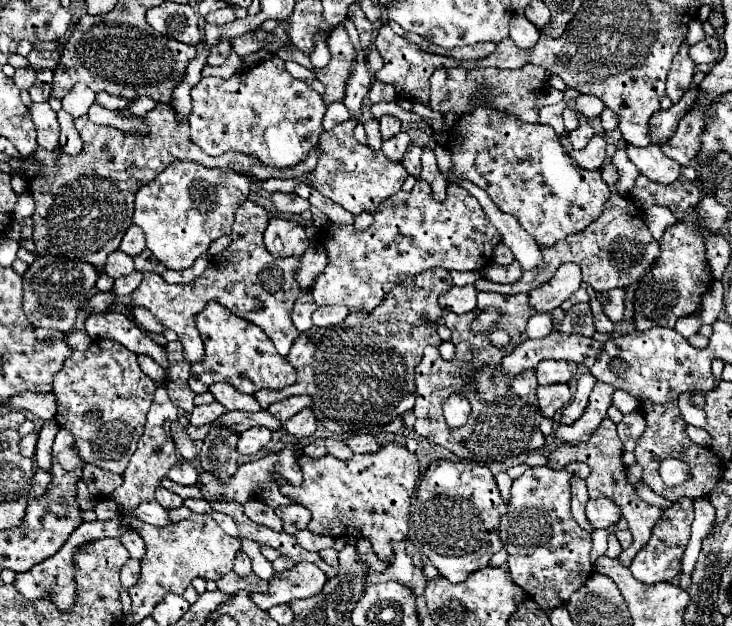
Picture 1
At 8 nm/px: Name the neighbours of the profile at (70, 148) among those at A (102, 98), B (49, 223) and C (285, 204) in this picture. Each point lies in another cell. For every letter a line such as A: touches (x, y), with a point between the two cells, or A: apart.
A: apart
B: touches (80, 138)
C: apart

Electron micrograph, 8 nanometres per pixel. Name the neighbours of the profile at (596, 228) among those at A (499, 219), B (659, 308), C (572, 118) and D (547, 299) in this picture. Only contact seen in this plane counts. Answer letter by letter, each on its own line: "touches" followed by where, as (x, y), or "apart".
A: touches (539, 264)
B: touches (651, 264)
C: apart
D: touches (555, 272)

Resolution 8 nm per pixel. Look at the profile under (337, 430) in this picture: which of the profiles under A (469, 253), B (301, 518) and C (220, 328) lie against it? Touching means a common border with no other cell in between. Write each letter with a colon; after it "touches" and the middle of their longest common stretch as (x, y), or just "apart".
A: touches (396, 285)
B: apart
C: touches (284, 387)

